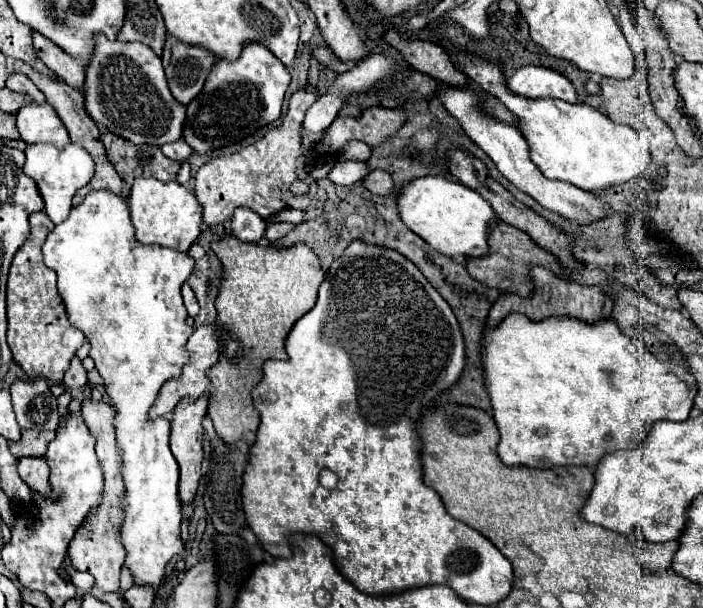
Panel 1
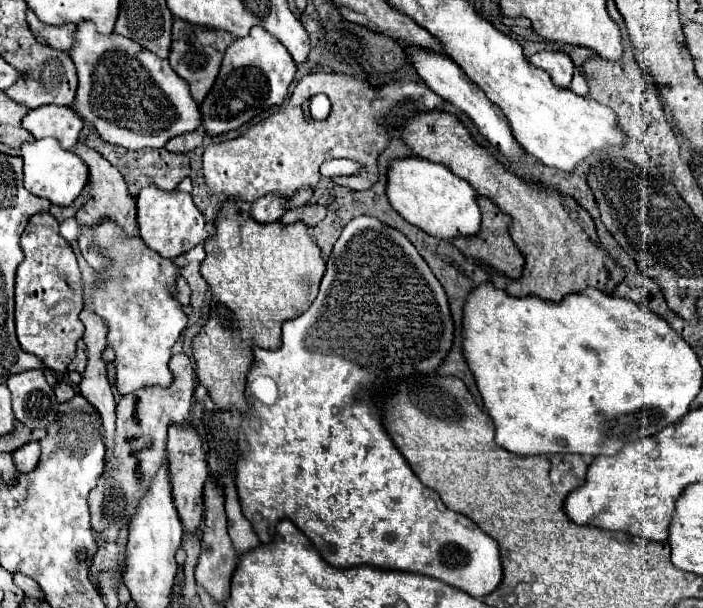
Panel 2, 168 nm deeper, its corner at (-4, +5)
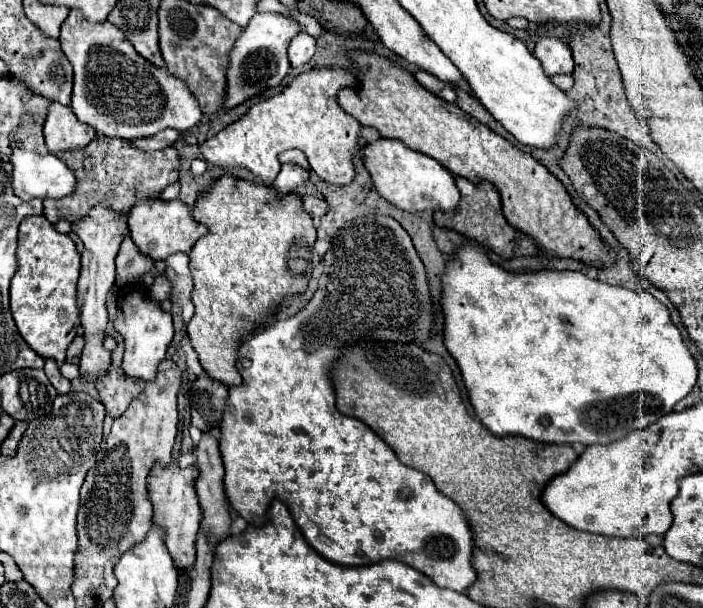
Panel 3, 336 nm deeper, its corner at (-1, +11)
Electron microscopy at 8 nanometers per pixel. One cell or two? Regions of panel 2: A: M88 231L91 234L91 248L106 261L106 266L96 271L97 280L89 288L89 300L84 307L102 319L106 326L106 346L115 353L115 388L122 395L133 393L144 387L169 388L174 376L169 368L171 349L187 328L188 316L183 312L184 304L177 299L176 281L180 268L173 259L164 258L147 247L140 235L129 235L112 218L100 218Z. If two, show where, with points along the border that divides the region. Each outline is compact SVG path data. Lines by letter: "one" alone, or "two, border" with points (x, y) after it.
A: one

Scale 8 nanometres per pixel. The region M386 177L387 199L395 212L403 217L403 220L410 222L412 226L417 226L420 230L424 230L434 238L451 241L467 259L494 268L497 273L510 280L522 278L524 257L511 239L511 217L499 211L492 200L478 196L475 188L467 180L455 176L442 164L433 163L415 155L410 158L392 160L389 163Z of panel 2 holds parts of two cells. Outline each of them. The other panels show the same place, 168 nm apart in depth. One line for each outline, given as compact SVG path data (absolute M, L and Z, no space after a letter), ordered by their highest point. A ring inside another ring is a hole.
M413 155L410 158L392 160L386 177L389 203L412 226L445 241L475 236L479 232L482 214L477 205L478 194L475 188L442 164Z
M478 196L477 205L482 214L479 232L477 232L475 236L451 239L451 243L453 243L457 249L461 250L461 253L465 255L467 259L494 268L497 273L506 276L510 280L521 279L524 270L524 257L511 239L511 217L499 211L499 208L495 206L493 201L488 200L484 196Z

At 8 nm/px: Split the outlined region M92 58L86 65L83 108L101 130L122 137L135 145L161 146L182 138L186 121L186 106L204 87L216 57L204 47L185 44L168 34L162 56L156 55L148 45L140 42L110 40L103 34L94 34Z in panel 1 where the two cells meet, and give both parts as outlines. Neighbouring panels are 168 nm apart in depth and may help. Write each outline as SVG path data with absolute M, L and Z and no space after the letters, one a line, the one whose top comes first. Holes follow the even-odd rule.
M94 34L92 58L86 65L83 108L101 130L135 145L161 146L182 138L186 105L178 103L169 89L161 56L140 42L110 40Z
M168 34L161 60L173 98L187 106L203 89L217 59L204 47L185 44Z

